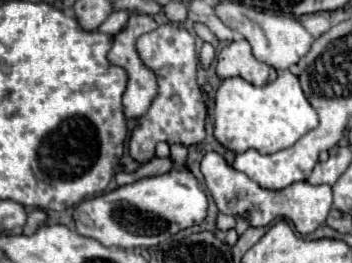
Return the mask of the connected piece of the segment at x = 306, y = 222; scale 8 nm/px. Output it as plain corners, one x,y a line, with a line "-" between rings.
207,153
201,159
201,173
205,177
205,185
211,191
219,211
227,213
227,215
235,215
235,217
247,217
253,227
263,227
263,225
269,225
271,221
287,219
295,225
295,229
301,235
309,235
319,225
325,223
325,219
331,211
331,205
333,205
329,185
311,185
307,181
297,181
297,183
287,185
281,191
263,189
253,179
249,179
245,173
235,171
225,161
225,157
219,153

